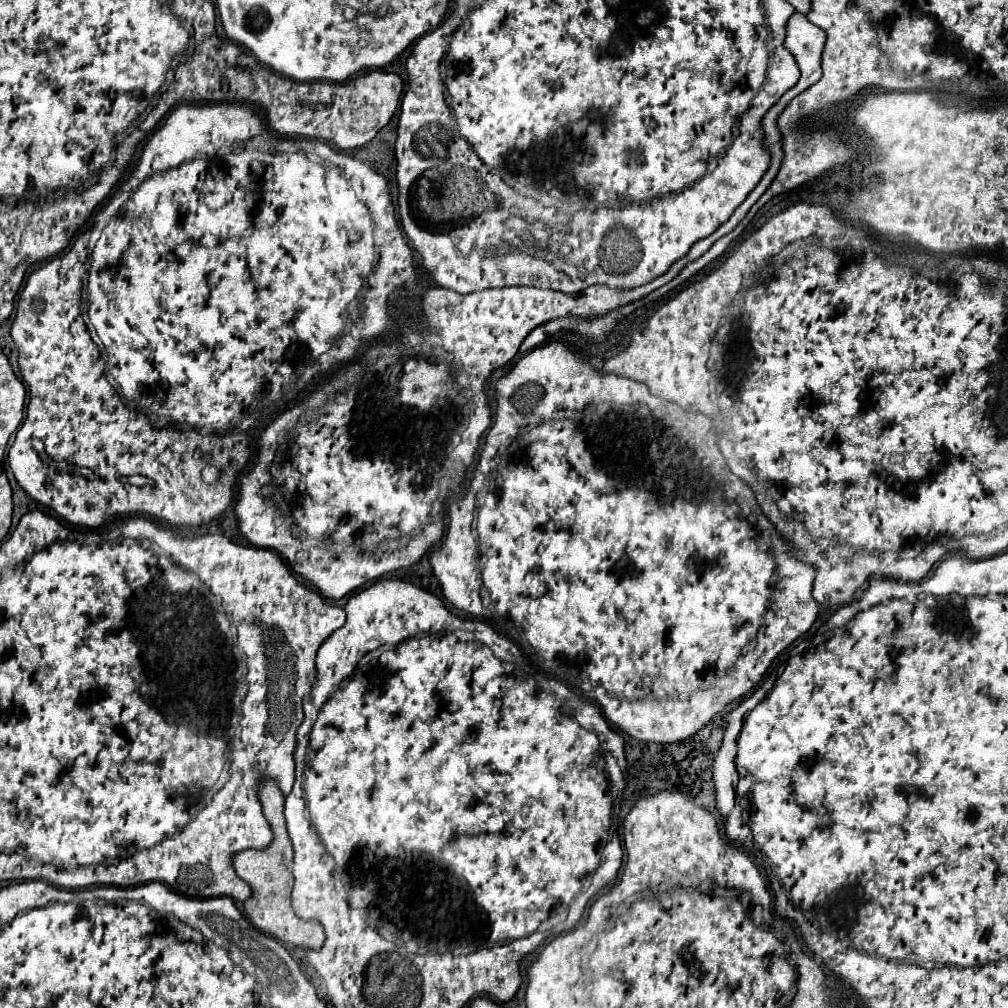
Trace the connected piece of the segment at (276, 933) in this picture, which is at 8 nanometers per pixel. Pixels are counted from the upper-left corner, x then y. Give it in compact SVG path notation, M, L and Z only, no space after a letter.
M263 781L261 791L261 805L263 805L263 813L271 823L271 829L275 833L273 843L263 849L263 851L253 851L247 849L239 855L235 855L235 871L239 875L243 875L243 881L247 881L253 887L253 897L249 901L245 901L245 915L247 919L259 927L263 933L269 933L271 937L279 939L281 943L287 945L301 945L307 949L315 949L323 945L323 929L313 923L313 921L303 921L293 913L291 907L291 887L293 887L293 847L291 847L291 839L285 827L285 815L283 815L283 795L281 791L275 787L273 781Z

